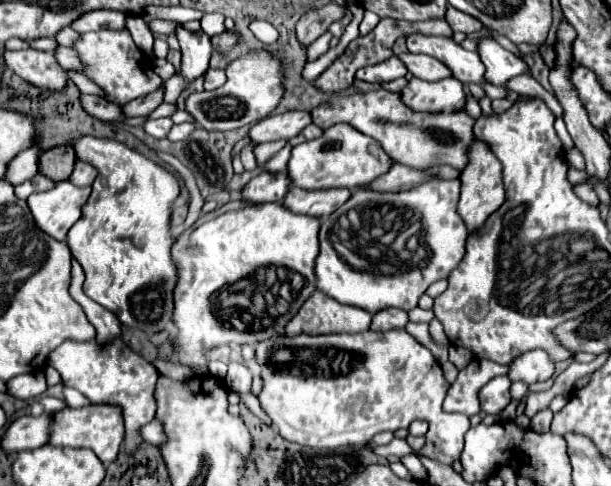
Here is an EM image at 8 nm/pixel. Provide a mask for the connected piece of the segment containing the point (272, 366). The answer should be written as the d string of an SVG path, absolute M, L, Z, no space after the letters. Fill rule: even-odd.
M405 330L389 332L363 332L363 334L297 334L293 338L279 334L273 340L263 340L255 348L257 362L261 366L263 388L259 392L259 402L263 412L271 418L277 432L295 444L309 448L339 448L339 446L361 446L369 444L379 432L395 432L399 428L409 428L413 420L427 420L429 430L425 435L426 444L415 451L418 456L437 460L441 464L453 466L463 450L463 436L469 430L469 416L447 414L441 410L449 382L443 378L441 366L433 360L433 354L421 346ZM277 350L289 352L289 358L279 356Z

